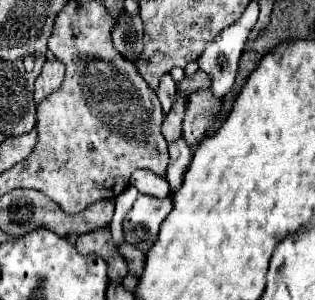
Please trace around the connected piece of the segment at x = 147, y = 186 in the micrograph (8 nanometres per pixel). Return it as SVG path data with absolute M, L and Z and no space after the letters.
M136 169L132 173L132 179L130 179L130 185L134 185L140 193L144 195L154 195L158 199L164 199L168 193L170 193L170 187L168 187L168 181L148 169Z

